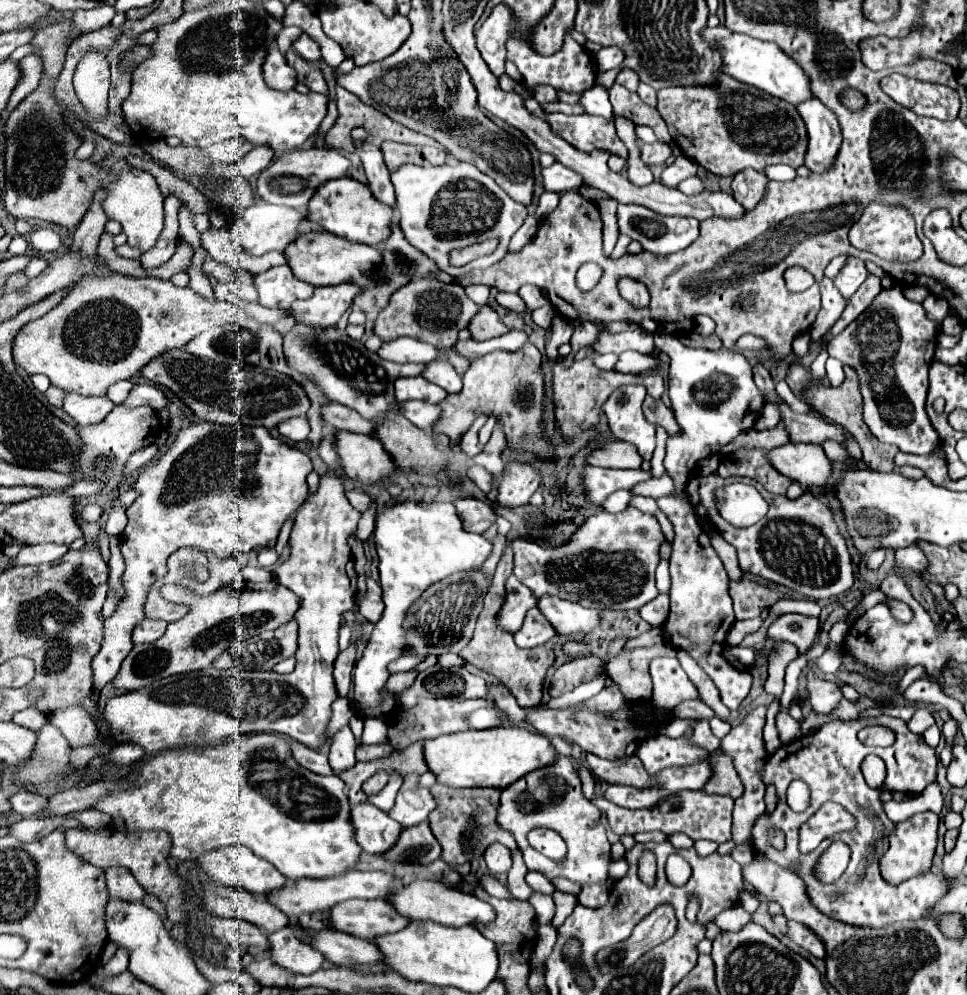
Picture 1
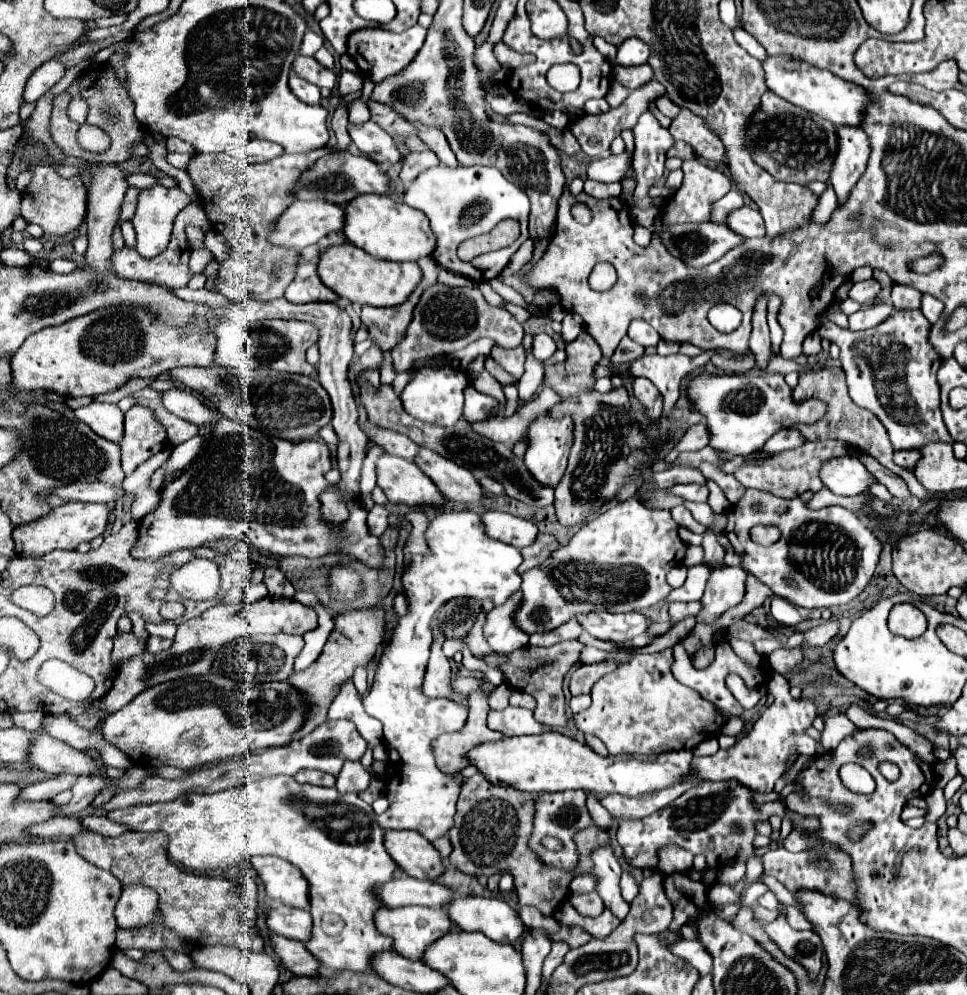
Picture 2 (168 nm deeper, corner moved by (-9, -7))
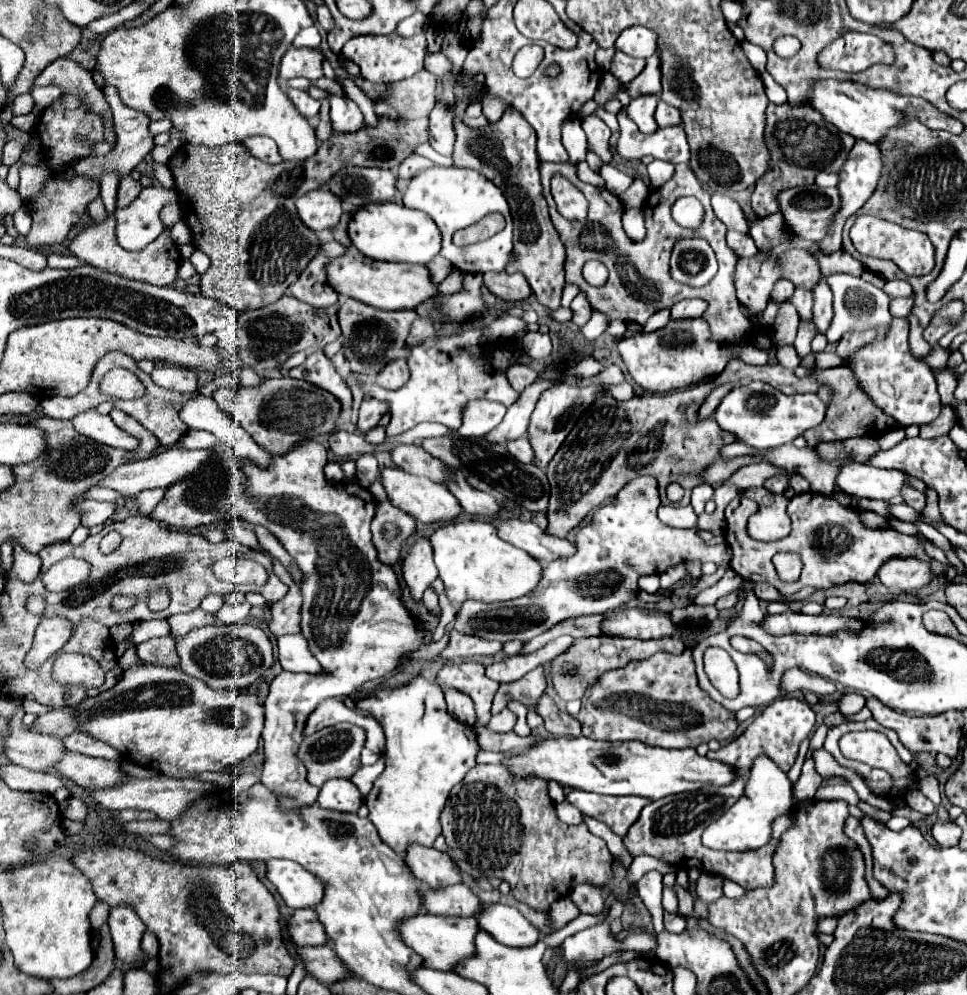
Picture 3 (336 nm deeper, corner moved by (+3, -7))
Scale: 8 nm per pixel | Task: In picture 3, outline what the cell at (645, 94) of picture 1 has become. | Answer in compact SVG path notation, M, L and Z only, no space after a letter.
M665 101L657 103L657 111L655 111L655 121L659 127L671 127L671 125L681 125L681 117L679 111L675 107L669 107Z

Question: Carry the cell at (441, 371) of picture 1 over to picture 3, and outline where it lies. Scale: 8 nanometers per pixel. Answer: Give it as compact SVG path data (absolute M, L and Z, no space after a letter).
M485 399L469 401L463 407L463 417L461 417L463 423L457 429L457 433L463 437L485 437L501 423L505 411L507 409L501 403L493 403Z

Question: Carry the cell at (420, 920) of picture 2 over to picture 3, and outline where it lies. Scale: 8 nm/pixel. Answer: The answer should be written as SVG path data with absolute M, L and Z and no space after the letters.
M417 913L415 917L403 919L395 931L399 933L401 941L423 957L425 967L449 971L461 959L473 955L473 935L477 935L477 921L473 917L455 917L455 915L431 915L431 913Z

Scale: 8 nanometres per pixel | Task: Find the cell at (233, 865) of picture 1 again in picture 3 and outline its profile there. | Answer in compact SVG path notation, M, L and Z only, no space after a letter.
M269 859L265 865L265 877L275 885L287 907L315 907L321 901L321 883L317 883L317 879L313 879L313 875L309 875L299 863Z

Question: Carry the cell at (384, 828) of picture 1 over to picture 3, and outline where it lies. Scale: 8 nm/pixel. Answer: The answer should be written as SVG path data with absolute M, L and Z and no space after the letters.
M409 843L403 859L413 877L419 883L427 883L427 887L445 887L461 881L461 873L449 855L433 847Z

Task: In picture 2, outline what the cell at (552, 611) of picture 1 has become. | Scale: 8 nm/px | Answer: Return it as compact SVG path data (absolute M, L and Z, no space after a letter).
M589 613L577 617L587 633L605 641L629 641L651 627L651 621L641 613Z

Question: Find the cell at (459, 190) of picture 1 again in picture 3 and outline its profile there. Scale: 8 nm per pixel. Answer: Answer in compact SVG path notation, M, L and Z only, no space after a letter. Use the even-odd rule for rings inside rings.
M433 165L433 167L429 167L429 169L425 169L425 171L417 173L417 175L409 181L407 189L403 191L403 205L405 205L405 207L419 209L419 211L427 213L427 215L429 215L429 217L437 223L437 227L439 227L439 231L441 231L441 237L443 237L443 247L441 247L439 255L441 255L441 257L445 257L445 259L449 259L449 261L451 261L451 265L453 265L453 267L457 267L457 269L459 269L459 271L463 271L463 273L503 271L503 269L505 269L505 265L507 265L507 261L511 259L511 251L513 251L513 219L511 219L511 213L509 213L509 203L507 203L505 195L501 193L501 189L499 189L495 183L491 183L489 179L485 179L485 175L481 175L479 171L473 171L473 169L459 169L459 167L453 167L453 165L451 165L451 167ZM495 211L499 211L499 213L507 219L507 229L503 231L503 237L505 237L505 241L503 241L503 269L487 269L487 267L493 267L493 265L491 265L493 261L469 261L469 259L461 259L461 249L459 249L459 247L455 247L455 245L451 243L453 233L455 233L455 231L459 231L459 229L469 227L473 221L481 221L485 215L495 213Z

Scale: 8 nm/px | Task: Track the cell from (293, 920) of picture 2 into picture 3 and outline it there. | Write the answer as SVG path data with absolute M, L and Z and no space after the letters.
M295 909L287 921L287 935L295 945L325 945L325 931L321 931L321 923L317 923L313 909Z

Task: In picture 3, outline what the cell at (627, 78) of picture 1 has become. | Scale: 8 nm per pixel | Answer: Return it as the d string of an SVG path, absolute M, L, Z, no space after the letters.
M617 51L615 57L613 57L613 63L611 63L609 73L615 79L619 79L621 83L629 83L631 79L635 79L643 71L643 67L645 67L645 61L643 59L633 59L633 57Z

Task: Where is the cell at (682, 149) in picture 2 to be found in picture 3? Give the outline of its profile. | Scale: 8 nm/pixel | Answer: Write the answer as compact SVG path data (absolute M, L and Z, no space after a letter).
M619 113L617 119L619 119L619 127L625 127L621 129L621 137L615 147L615 153L623 161L639 161L645 155L653 155L655 159L669 161L669 163L689 161L689 147L681 125L657 129L653 135L641 135L625 113Z

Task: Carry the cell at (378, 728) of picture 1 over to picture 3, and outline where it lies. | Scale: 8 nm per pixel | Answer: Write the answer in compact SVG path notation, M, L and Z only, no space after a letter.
M382 755L375 765L371 765L371 767L361 767L361 769L351 777L351 781L357 785L357 789L361 791L363 797L371 791L373 781L383 772L385 768L385 759L385 756Z

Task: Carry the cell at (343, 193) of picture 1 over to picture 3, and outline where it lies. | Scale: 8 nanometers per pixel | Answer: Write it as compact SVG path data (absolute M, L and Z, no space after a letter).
M369 203L359 207L349 221L351 243L369 259L377 261L403 261L403 263L429 263L441 249L441 233L437 225L423 211L407 209L397 203Z

